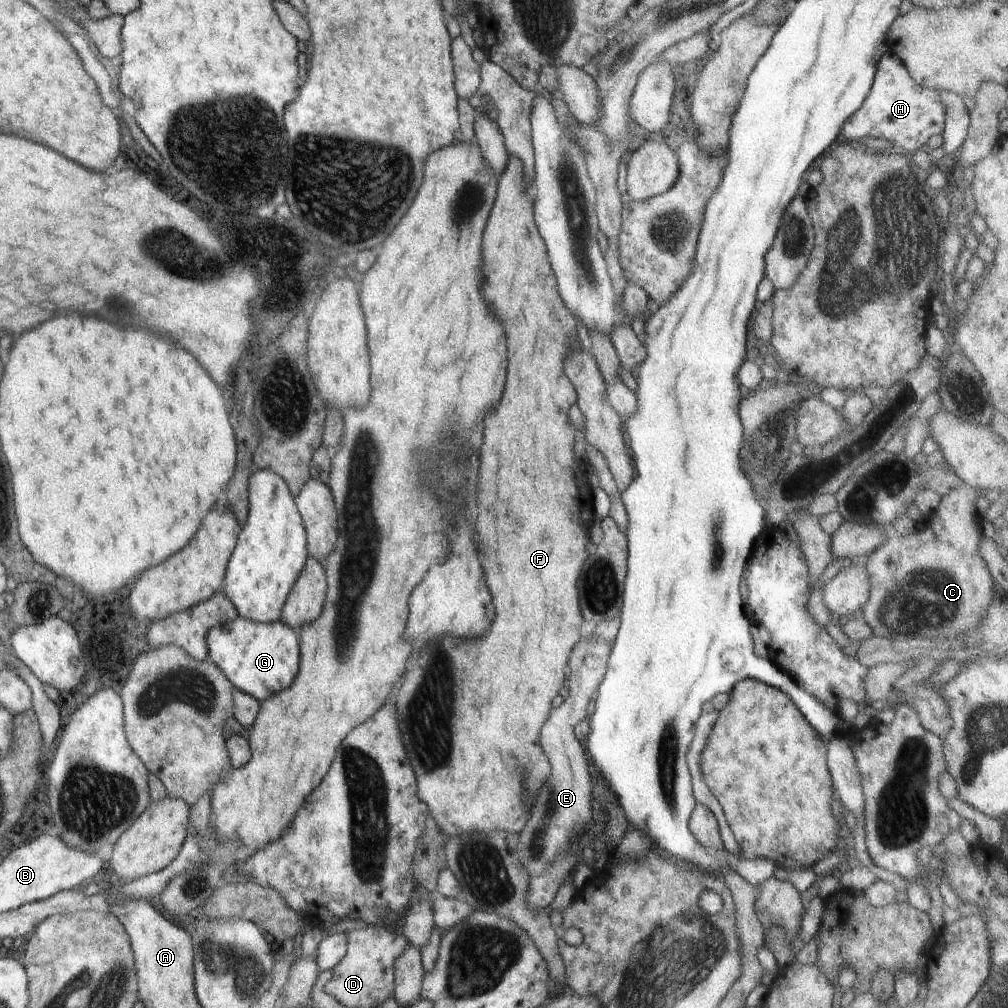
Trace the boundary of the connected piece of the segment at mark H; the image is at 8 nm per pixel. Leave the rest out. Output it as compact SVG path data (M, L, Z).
M887 49L877 62L877 71L866 100L842 127L845 138L882 138L902 148L907 155L944 132L946 109L938 89L929 89L919 84L907 72L902 59Z

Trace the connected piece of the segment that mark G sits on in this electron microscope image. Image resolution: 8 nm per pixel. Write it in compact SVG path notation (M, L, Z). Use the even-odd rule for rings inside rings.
M238 617L226 626L207 632L209 659L226 675L234 689L263 703L287 689L299 671L301 650L296 632L284 623L255 623Z

